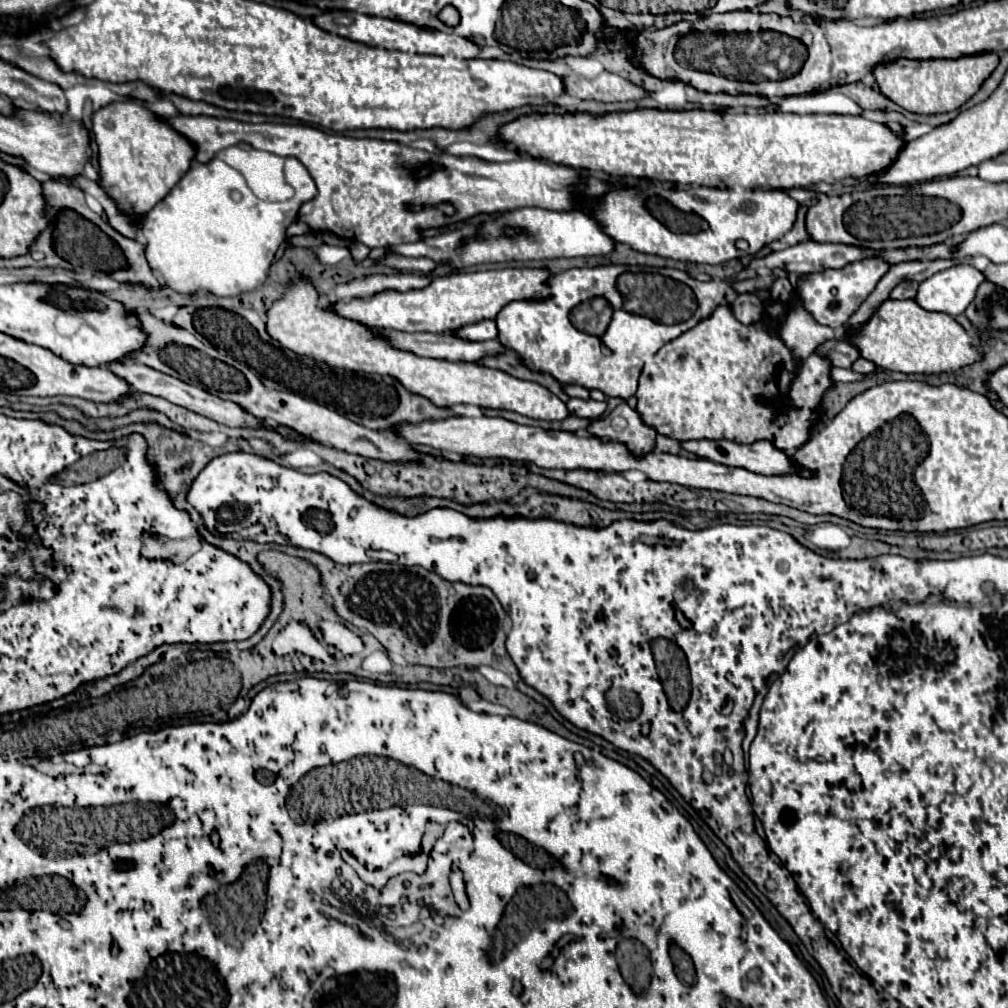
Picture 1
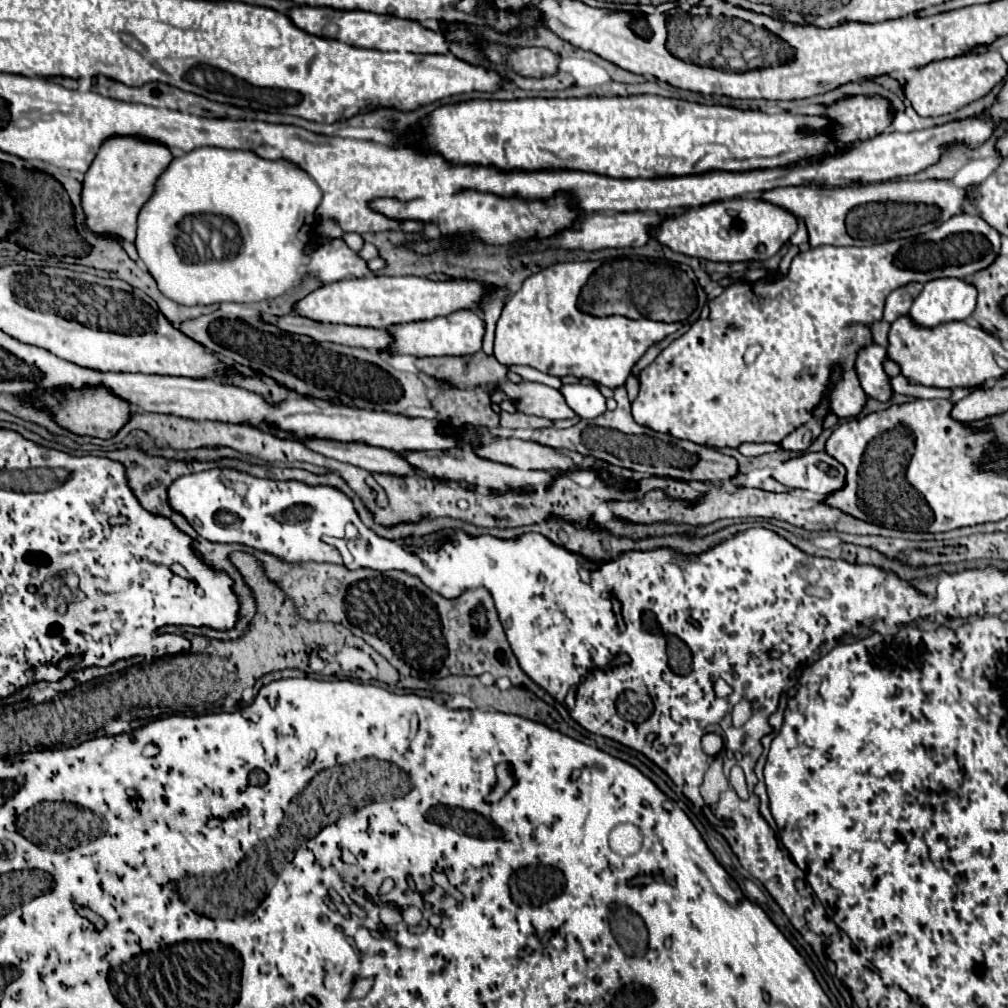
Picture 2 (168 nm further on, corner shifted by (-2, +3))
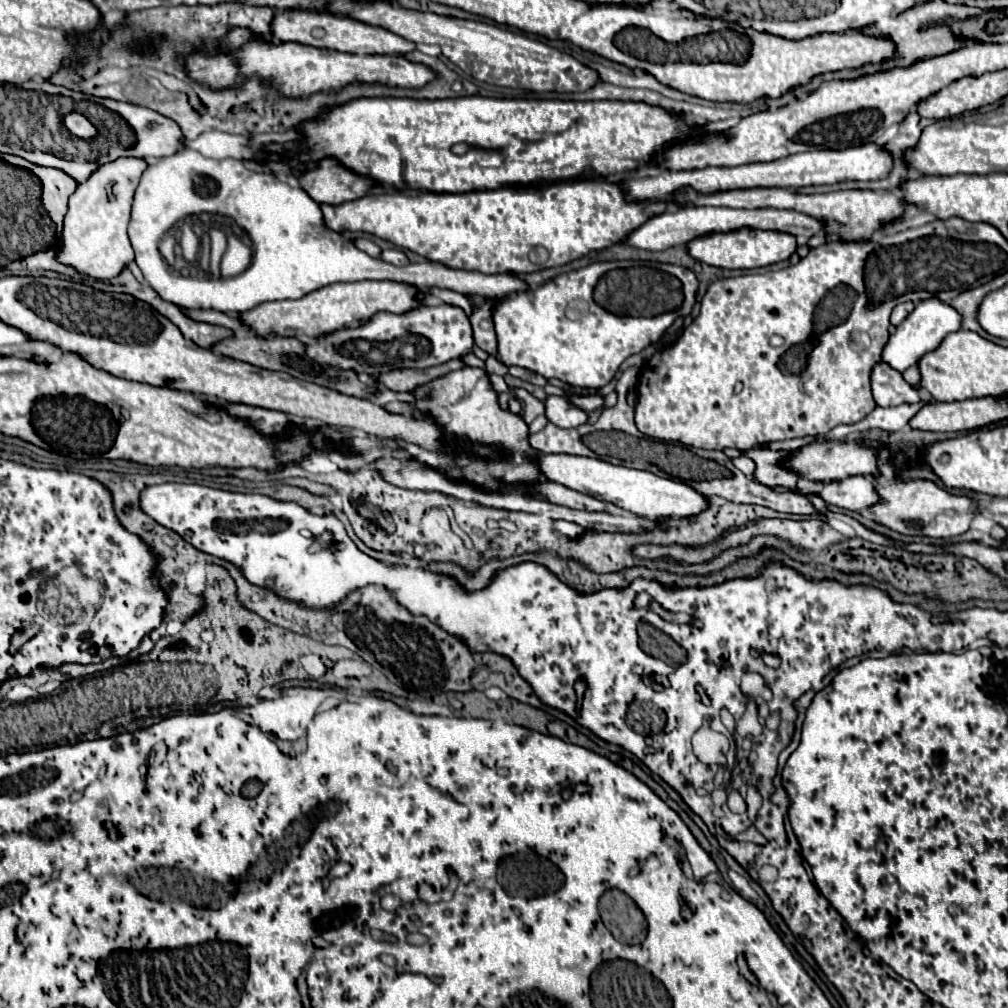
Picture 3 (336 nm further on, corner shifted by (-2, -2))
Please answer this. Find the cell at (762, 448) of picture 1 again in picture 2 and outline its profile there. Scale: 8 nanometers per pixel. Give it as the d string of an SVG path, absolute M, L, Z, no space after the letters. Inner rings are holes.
M801 453L789 461L781 461L773 475L785 487L809 489L817 495L829 497L833 491L845 487L845 467L831 455L823 453Z

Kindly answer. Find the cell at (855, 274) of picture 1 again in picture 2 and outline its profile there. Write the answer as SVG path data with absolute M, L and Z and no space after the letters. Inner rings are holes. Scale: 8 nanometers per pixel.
M961 213L953 215L953 219L945 221L941 227L913 239L899 239L873 247L811 247L791 261L787 275L769 271L769 275L757 283L737 281L727 285L723 293L709 303L709 319L697 321L639 373L641 391L633 401L633 419L643 427L677 439L717 449L737 449L745 441L781 443L785 435L793 433L809 415L813 415L813 407L821 403L825 391L829 391L829 413L835 413L841 419L857 417L867 403L867 395L855 373L855 359L863 347L873 343L869 327L883 319L887 295L907 283L927 283L939 277L969 279L995 261L1001 247L999 235L981 217ZM951 239L961 239L961 243L965 239L965 247L947 247ZM985 241L991 243L989 251L985 251ZM995 247L998 255L992 250ZM749 345L761 345L761 353L753 365L743 361ZM833 369L843 371L835 387L831 387Z

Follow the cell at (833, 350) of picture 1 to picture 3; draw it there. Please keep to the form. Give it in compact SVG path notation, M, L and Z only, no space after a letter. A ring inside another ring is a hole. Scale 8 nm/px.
M877 362L871 370L871 388L873 388L873 400L877 406L889 408L899 404L913 404L919 402L919 392L909 386L903 376L893 370L885 362Z

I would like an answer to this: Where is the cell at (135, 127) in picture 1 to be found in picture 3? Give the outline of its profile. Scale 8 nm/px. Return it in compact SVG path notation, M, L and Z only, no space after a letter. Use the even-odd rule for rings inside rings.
M117 158L99 166L83 184L77 186L77 190L69 198L69 212L63 226L63 244L57 250L57 260L61 264L69 264L77 268L77 272L93 276L97 280L109 280L133 260L127 224L133 194L145 170L147 162L143 158ZM109 184L113 198L107 192Z

